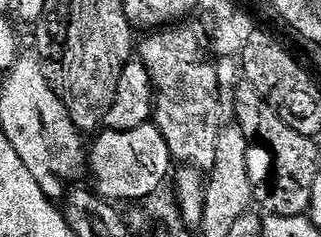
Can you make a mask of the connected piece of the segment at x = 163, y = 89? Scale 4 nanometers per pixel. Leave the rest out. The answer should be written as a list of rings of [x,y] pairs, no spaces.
[[[184,26],[164,27],[149,36],[144,58],[155,88],[153,120],[179,164],[212,171],[224,129],[235,121],[233,100],[228,98],[229,86],[220,85],[222,75],[203,33]]]

